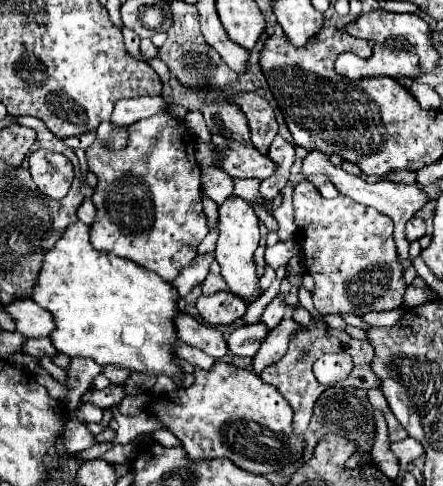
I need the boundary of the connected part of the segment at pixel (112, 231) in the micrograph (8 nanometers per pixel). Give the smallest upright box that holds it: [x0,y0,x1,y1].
[87,112,209,282]

